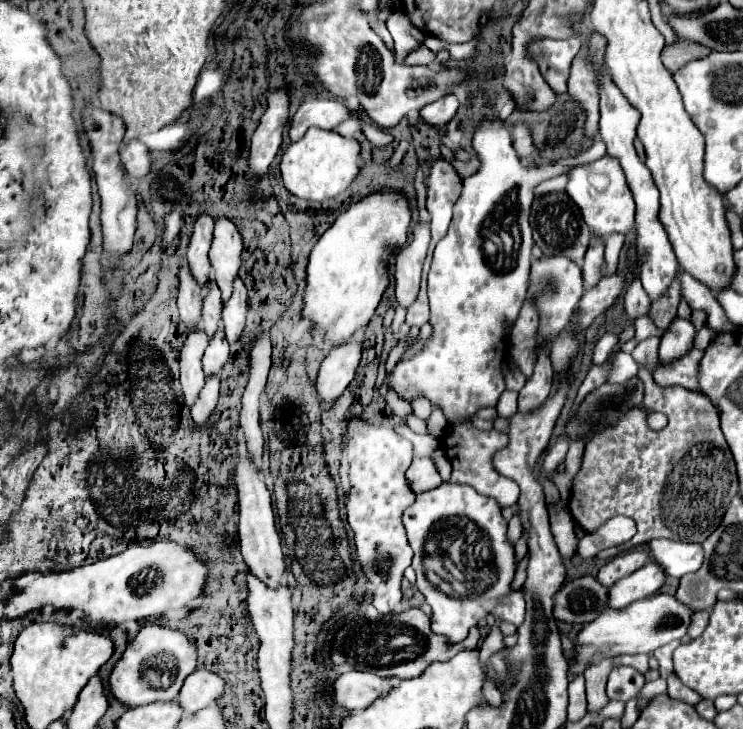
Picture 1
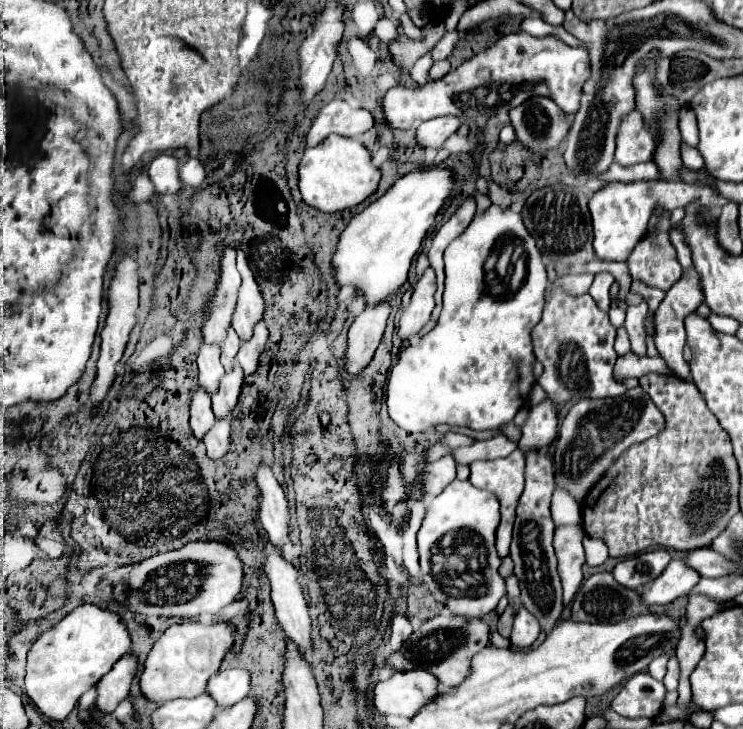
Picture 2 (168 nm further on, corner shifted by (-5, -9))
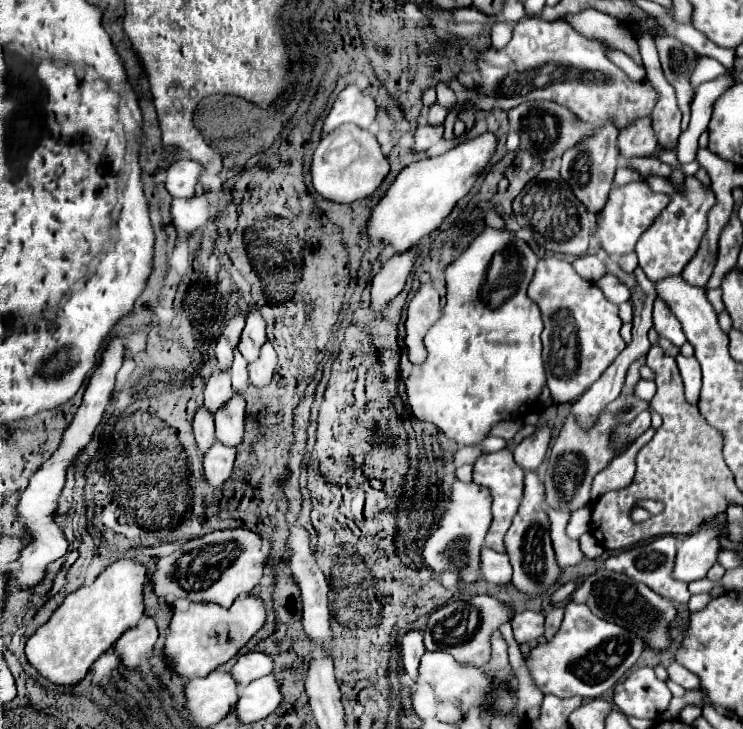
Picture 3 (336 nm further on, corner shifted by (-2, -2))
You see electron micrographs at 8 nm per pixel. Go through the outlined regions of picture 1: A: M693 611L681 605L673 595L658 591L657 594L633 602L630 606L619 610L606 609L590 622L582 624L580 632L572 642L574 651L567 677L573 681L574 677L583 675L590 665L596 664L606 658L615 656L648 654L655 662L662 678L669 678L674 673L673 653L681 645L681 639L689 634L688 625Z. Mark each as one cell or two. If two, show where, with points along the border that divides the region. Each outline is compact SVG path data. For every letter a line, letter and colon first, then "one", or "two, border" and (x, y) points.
A: two, border (680, 641), (673, 640), (665, 643), (653, 653), (653, 656)

